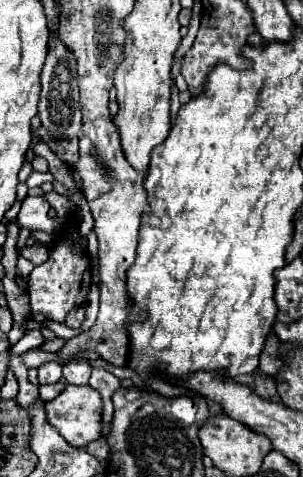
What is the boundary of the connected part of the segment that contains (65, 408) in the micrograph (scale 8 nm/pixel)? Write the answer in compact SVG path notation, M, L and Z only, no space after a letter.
M66 386L60 396L46 402L46 414L48 422L74 448L84 448L102 436L102 398L96 394L96 390L92 390L92 386Z

